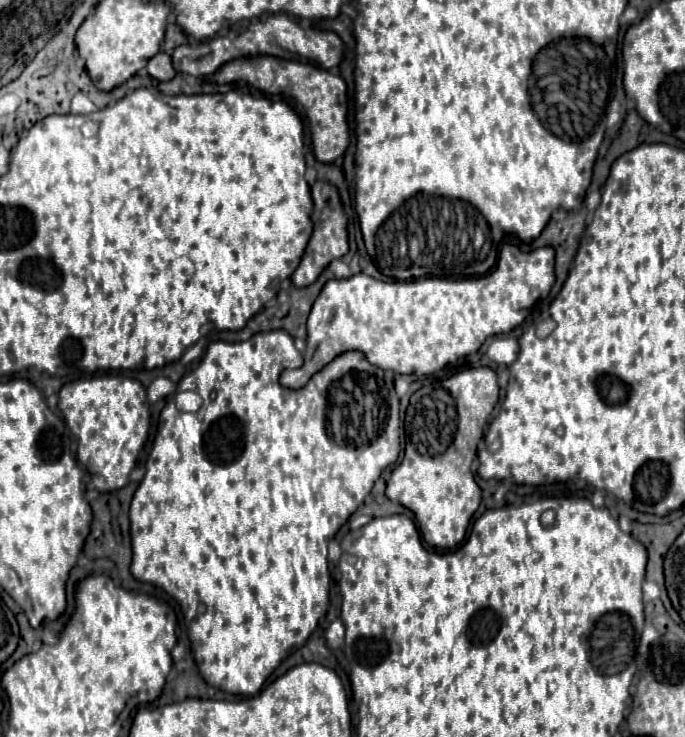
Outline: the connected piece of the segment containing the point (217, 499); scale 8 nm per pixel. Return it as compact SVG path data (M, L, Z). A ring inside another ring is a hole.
M271 330L271 332L259 332L259 334L253 334L249 340L245 340L245 342L233 342L233 344L229 344L229 342L211 342L209 346L207 346L207 350L205 350L205 356L203 356L203 360L201 360L201 364L191 372L191 374L187 374L187 376L183 376L181 378L181 382L177 384L177 390L179 392L183 392L183 390L193 390L193 392L197 392L199 396L201 396L203 400L203 406L201 406L201 410L199 412L179 412L177 410L177 406L175 406L175 400L171 398L169 402L167 402L167 406L161 410L161 418L159 418L159 428L157 428L157 436L155 436L155 440L153 440L153 450L151 450L151 454L147 456L147 472L145 472L145 476L143 476L143 480L141 480L141 484L139 484L139 488L137 488L137 492L135 492L135 496L133 496L133 500L131 500L131 510L129 510L129 518L131 518L131 542L133 542L133 562L131 562L131 574L137 578L137 580L141 580L141 582L151 582L151 584L157 584L157 586L161 586L173 600L177 600L179 602L179 606L181 606L181 610L183 610L183 614L185 614L185 624L187 624L187 630L189 630L189 640L191 640L191 648L193 648L193 654L195 654L195 662L197 662L197 666L199 666L199 672L201 672L201 676L207 680L207 684L211 684L211 686L215 686L215 688L219 688L223 692L227 692L230 694L255 694L255 692L259 692L261 688L263 688L263 684L265 684L265 680L271 676L271 672L281 664L281 660L291 652L291 650L295 650L295 648L301 648L303 644L305 644L305 640L311 636L311 632L317 628L317 624L319 624L319 620L325 616L325 612L327 612L327 606L329 606L329 582L331 582L331 578L329 578L329 568L327 568L327 544L329 544L329 540L335 536L335 532L341 528L341 524L359 508L359 504L367 498L367 494L371 492L371 486L375 484L375 480L379 478L379 474L381 474L381 470L383 468L387 468L389 464L393 464L393 462L397 462L397 458L399 458L399 453L401 451L401 426L402 421L399 414L400 408L400 401L394 391L389 393L391 396L391 400L389 400L388 408L381 408L379 410L379 418L377 418L377 428L375 428L375 424L373 426L369 426L369 428L365 428L365 432L359 432L359 436L345 436L345 440L343 442L335 442L335 440L331 440L329 438L329 434L327 434L327 390L329 390L329 386L331 386L331 382L333 380L339 380L341 376L345 376L345 374L349 374L353 368L359 368L359 370L363 370L363 368L367 368L367 366L371 366L371 370L377 370L378 368L371 365L367 359L365 358L364 354L357 351L351 350L348 352L343 352L343 354L339 354L335 360L331 360L323 370L319 370L309 382L307 382L307 386L305 388L299 388L299 390L289 390L289 388L283 388L281 384L279 384L279 374L281 374L281 370L285 370L285 368L292 368L296 369L301 367L303 364L302 355L298 352L294 345L294 338L285 332L285 330ZM215 392L215 400L209 400L209 394L213 394ZM199 606L205 606L205 610L203 612L199 612L197 608Z

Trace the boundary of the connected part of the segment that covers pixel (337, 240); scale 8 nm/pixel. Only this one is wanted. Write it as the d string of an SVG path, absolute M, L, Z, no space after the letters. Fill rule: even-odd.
M317 180L311 186L311 198L313 198L313 212L311 212L313 234L311 234L311 240L309 240L309 244L305 248L301 264L297 266L297 270L291 276L291 282L297 288L305 288L305 286L313 284L319 278L319 274L323 272L323 268L331 260L345 256L347 250L349 250L349 244L347 244L347 218L345 218L345 212L341 208L341 200L339 200L337 188L333 184L329 184L329 182Z

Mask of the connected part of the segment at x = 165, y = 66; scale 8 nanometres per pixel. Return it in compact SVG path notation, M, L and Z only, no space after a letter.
M157 52L149 62L147 62L147 72L155 80L171 80L175 76L175 68L171 66L171 56L165 52Z

